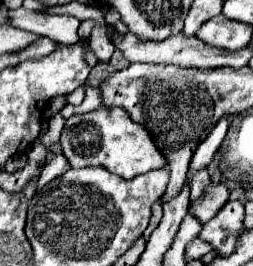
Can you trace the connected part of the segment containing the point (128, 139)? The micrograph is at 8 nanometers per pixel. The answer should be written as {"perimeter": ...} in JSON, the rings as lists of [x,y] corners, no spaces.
{"perimeter":[[[99,106],[93,112],[71,116],[61,132],[61,150],[71,168],[105,166],[125,180],[165,166],[165,158],[157,150],[149,132],[141,124],[133,122],[123,108]]]}

